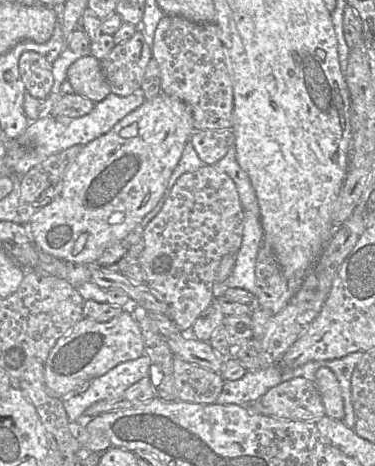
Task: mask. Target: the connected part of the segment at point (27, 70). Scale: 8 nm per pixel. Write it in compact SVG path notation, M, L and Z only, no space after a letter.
M27 51L20 56L18 66L27 92L45 101L51 95L54 85L52 65L40 54Z

